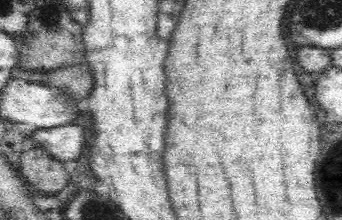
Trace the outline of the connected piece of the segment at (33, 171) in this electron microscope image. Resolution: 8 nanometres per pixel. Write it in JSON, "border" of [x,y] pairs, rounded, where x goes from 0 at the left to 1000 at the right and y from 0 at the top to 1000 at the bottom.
{"border":[[[117,664],[70,677],[53,723],[53,764],[53,786],[76,809],[76,827],[132,891],[167,886],[211,823],[208,786],[187,773],[181,736]]]}

